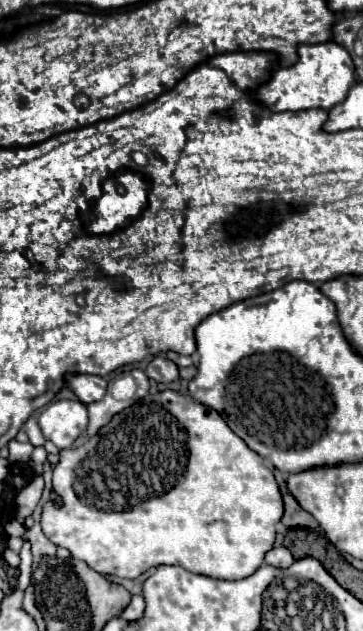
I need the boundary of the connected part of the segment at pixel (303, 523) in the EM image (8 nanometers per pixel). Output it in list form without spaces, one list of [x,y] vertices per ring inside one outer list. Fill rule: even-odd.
[[[273,471],[275,473],[275,479],[279,483],[279,489],[281,489],[281,495],[283,495],[283,503],[285,503],[285,513],[283,513],[283,525],[285,527],[309,527],[309,529],[317,529],[317,523],[313,519],[311,513],[303,511],[299,507],[299,503],[295,501],[295,497],[289,493],[289,489],[285,487],[285,475],[281,471]]]

